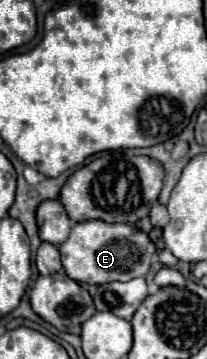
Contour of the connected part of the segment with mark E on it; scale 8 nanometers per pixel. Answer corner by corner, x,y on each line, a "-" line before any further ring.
79,222
73,224
69,238
59,246
63,270
75,282
105,284
105,282
127,282
137,276
145,276
155,254
155,244
149,236
135,226
107,224
107,222

